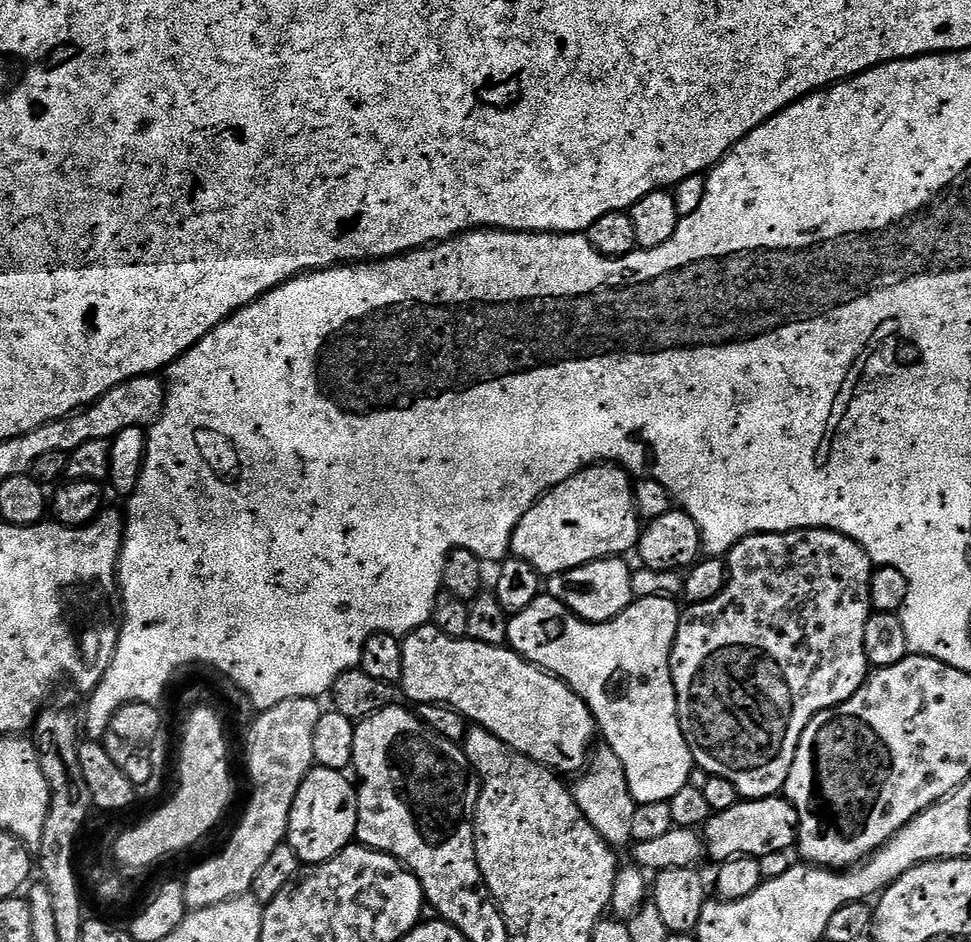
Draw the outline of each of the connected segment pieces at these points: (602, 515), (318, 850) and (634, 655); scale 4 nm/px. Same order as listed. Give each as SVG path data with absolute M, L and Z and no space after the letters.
M601 462L591 468L583 468L578 474L566 478L558 486L554 486L543 498L518 522L512 535L511 555L522 562L530 562L534 570L541 577L558 576L562 572L569 572L578 566L586 566L595 560L611 560L623 557L640 543L642 521L636 513L636 503L632 493L634 480L618 464Z
M316 766L306 774L302 786L298 786L298 794L290 810L286 843L292 847L294 854L298 854L301 865L326 862L356 840L357 789L353 781L348 781L344 775L343 771L335 772L329 768Z
M541 594L538 598L534 598L534 602L530 602L530 606L526 606L526 610L511 617L508 622L508 644L512 651L523 656L528 663L543 668L551 676L557 676L563 684L567 684L572 689L574 694L578 694L584 699L602 736L604 732L603 743L612 748L614 754L618 754L618 762L622 762L622 770L626 770L630 794L636 799L637 805L672 800L674 794L678 794L678 790L689 787L691 780L688 779L691 778L692 772L694 773L694 761L690 754L690 746L682 734L682 726L676 709L676 687L672 681L672 647L674 646L674 638L678 634L682 615L681 605L678 606L676 603L677 601L670 596L641 596L633 599L628 608L622 610L622 614L618 614L613 620L607 620L605 624L590 624L587 620L581 620L579 616L576 616L562 601L556 600L553 596Z

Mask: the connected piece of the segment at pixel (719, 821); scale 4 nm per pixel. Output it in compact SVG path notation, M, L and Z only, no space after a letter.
M783 795L767 796L765 800L741 799L740 803L713 814L702 829L706 841L706 856L715 862L734 860L737 856L761 857L789 851L796 844L798 814Z

